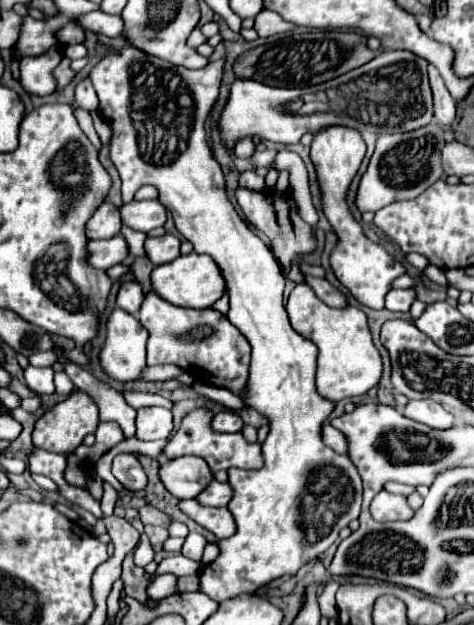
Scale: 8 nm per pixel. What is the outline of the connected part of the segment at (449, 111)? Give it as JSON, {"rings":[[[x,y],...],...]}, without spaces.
{"rings":[[[428,65],[428,75],[430,75],[430,87],[434,93],[434,117],[442,123],[448,125],[456,117],[456,101],[442,83],[442,77],[438,75],[438,69],[434,65]]]}

